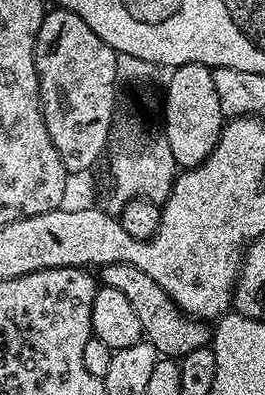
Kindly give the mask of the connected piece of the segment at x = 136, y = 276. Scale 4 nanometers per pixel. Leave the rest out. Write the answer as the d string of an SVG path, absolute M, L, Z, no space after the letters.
M103 265L100 269L100 281L102 285L116 287L116 291L120 291L128 299L128 303L132 303L136 315L140 318L143 338L149 341L152 347L156 347L156 351L163 358L181 359L184 355L188 355L188 351L205 349L211 344L211 326L182 312L180 306L168 295L168 291L164 291L164 287L156 283L156 279L144 275L140 267Z

